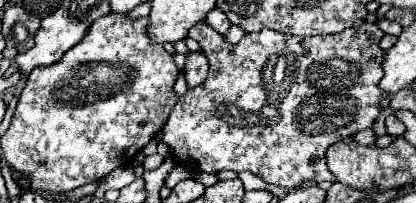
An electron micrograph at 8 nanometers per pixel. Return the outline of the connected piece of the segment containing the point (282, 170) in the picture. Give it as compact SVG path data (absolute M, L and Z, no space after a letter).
M205 21L193 25L189 29L189 37L195 39L203 53L209 59L209 77L205 79L205 83L201 83L199 87L189 89L175 105L175 109L171 111L169 119L163 125L163 141L169 145L175 161L187 169L193 171L205 171L205 173L219 173L223 169L231 169L231 171L251 171L253 175L259 175L263 181L273 183L273 185L281 185L281 187L295 187L303 181L330 181L337 182L333 179L333 174L327 169L325 163L325 151L329 145L351 137L363 129L369 129L375 121L375 117L379 115L379 99L381 99L381 91L377 91L377 83L381 81L381 55L385 55L385 51L379 47L379 41L385 33L379 29L377 23L363 23L359 27L353 29L345 29L341 33L333 33L333 35L311 35L311 37L297 37L297 35L285 35L285 33L275 33L271 29L263 29L257 33L249 33L245 35L237 45L231 45L225 35L217 33L213 27L209 27Z

